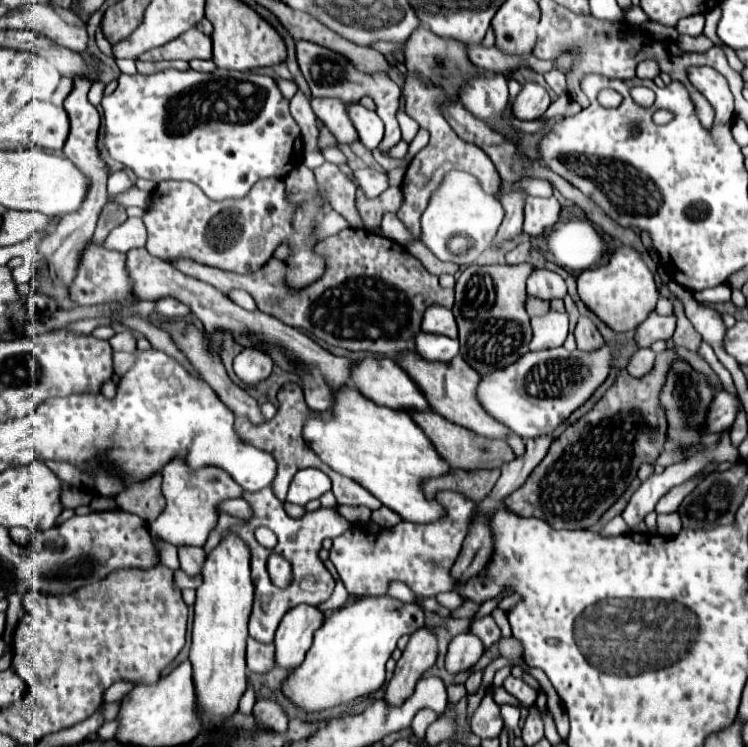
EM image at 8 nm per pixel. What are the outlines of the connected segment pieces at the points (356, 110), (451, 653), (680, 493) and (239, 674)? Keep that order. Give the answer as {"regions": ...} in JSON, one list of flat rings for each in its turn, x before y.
{"regions":[[[360,103,352,105,348,109,348,115,350,115,350,119,352,119,352,123,354,123,356,131,358,131,360,141,368,149,376,149,378,143,382,141,382,135,384,135,384,125,382,125,380,117,374,111,362,107]],[[462,631,448,645,446,669,450,673,458,673,458,671,470,669,480,659,482,653,484,653,482,641,478,637,474,637,472,631]],[[686,481,686,483,682,483,682,485,670,489,670,491,658,501,656,513,658,513,658,515,660,515,660,513,674,513,674,511,680,507,682,499,684,499,696,485,698,485,696,481]],[[236,531,222,535,222,541,206,555,202,567,202,585,196,589,194,625,190,663,194,667,194,685,198,687,200,715,204,729,210,729,214,721,234,713,238,701,248,687,246,679,246,639,248,617,254,601,254,583,250,577,250,547,238,537]]]}

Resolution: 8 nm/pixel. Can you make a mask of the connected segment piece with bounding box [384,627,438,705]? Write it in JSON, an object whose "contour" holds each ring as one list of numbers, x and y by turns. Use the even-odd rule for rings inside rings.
{"contour":[[422,627,410,635,402,657,396,663,396,671,392,681,386,687,384,701,390,705,400,705,402,699,410,697,418,677,422,677,438,657,438,637,434,627]]}

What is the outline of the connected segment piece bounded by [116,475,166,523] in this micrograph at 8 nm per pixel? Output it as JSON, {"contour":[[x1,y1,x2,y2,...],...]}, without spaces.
{"contour":[[158,475,154,477,154,481,144,481,142,485,134,485,130,493,116,497,118,507,142,517,146,523,152,523,164,511,164,505,166,505,166,501,162,499,160,483,162,483,162,477]]}

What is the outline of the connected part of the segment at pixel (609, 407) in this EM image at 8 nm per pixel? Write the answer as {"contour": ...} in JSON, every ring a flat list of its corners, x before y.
{"contour":[[674,349,660,353,654,373,644,379,634,379,622,371,594,409,550,445,548,455,530,473,528,481,506,499,506,507,520,517,528,517,530,511,532,517,550,523,554,529,592,527,636,477,640,463,650,463,664,449,666,419,658,409,658,389,670,361,676,359]]}

